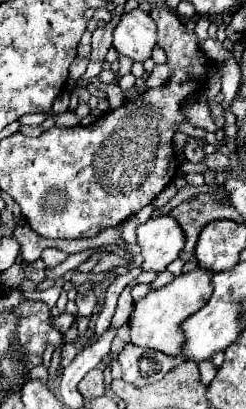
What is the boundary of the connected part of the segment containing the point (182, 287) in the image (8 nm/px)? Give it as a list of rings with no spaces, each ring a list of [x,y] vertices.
[[[195,267],[191,273],[177,275],[169,285],[161,289],[153,289],[147,297],[135,301],[133,305],[133,311],[129,317],[131,343],[163,351],[171,357],[179,355],[183,345],[183,333],[179,329],[181,321],[185,321],[189,315],[199,311],[209,297],[211,297],[211,273],[203,271],[201,267]]]

